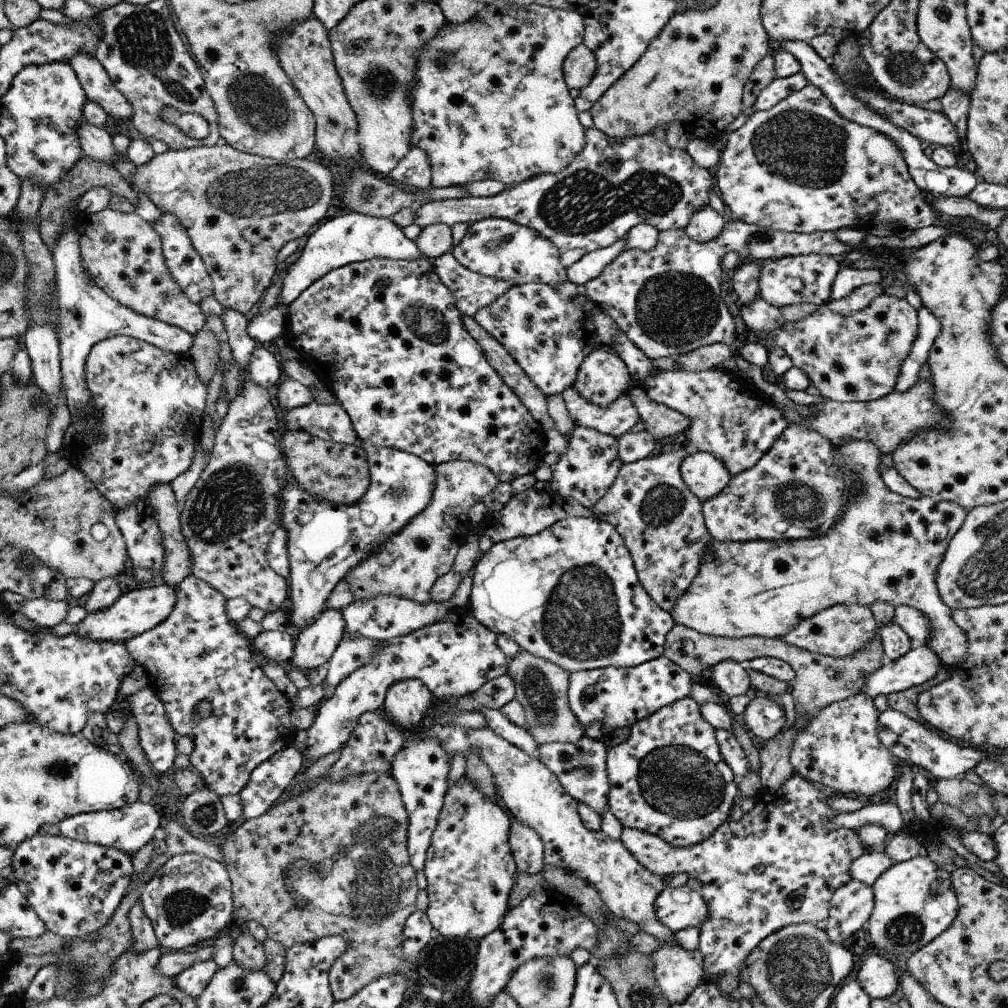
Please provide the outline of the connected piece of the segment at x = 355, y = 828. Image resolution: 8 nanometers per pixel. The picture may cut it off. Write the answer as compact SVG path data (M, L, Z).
M357 773L342 780L332 780L329 777L322 777L316 780L308 790L299 792L286 802L270 807L268 812L257 819L245 819L243 823L232 832L226 842L220 844L220 850L224 854L224 864L229 869L230 878L233 880L234 891L234 922L240 920L242 924L254 920L266 929L268 938L277 940L285 949L292 948L296 944L306 944L313 940L320 940L330 935L344 936L348 938L348 950L340 956L329 971L329 986L333 991L335 1001L345 1001L357 995L368 984L382 976L390 974L407 974L410 970L404 968L400 957L403 954L403 930L408 916L416 911L416 896L418 896L418 885L416 884L416 873L411 865L410 854L408 854L407 826L409 818L402 800L400 789L396 779L390 773L378 774Z

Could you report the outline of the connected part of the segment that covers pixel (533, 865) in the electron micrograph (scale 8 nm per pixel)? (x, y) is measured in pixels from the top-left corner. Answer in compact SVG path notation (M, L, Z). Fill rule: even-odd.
M513 819L509 834L510 848L517 870L526 874L540 874L545 865L542 838L532 828L516 823Z

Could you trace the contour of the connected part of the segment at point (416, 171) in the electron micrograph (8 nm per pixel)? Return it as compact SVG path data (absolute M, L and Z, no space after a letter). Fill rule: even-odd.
M411 148L396 164L396 168L388 172L386 178L398 186L414 191L425 191L432 182L432 168L428 162L428 154L422 148Z

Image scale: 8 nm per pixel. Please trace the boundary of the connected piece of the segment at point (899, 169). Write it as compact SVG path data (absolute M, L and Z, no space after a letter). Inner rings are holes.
M808 83L802 90L793 92L790 96L787 96L768 110L752 111L750 118L748 118L748 121L743 126L730 130L727 133L724 144L720 147L720 152L719 163L713 171L713 186L723 200L729 213L729 218L745 222L746 224L789 233L836 232L836 230L841 228L857 228L864 230L866 233L871 233L872 228L876 224L884 222L884 224L890 224L890 226L894 224L894 227L891 229L892 235L901 234L906 230L915 231L918 228L930 226L931 224L938 224L937 218L939 215L929 203L929 197L912 180L904 156L902 156L900 148L892 142L892 138L888 138L882 132L876 132L874 128L862 126L862 124L852 122L852 120L840 116L832 102L830 102L830 98L826 98L824 92L818 86L814 86L814 84Z

